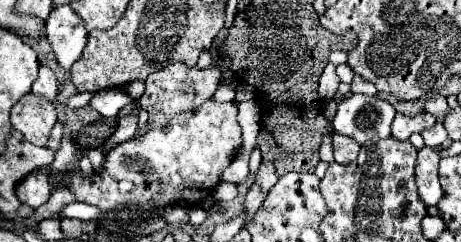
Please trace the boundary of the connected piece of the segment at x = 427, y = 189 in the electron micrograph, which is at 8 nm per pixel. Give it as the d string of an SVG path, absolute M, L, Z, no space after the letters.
M424 147L422 151L418 151L418 159L416 159L416 187L418 187L418 195L427 207L436 206L438 199L442 197L442 187L438 181L438 149Z

